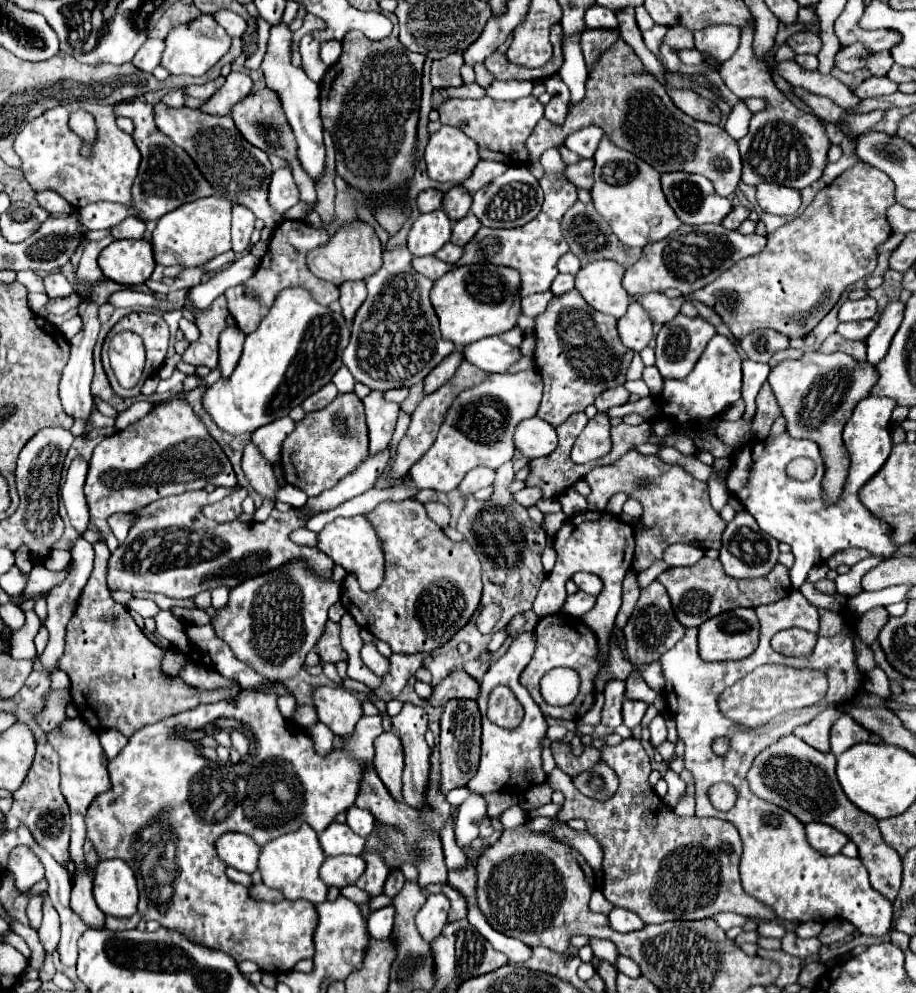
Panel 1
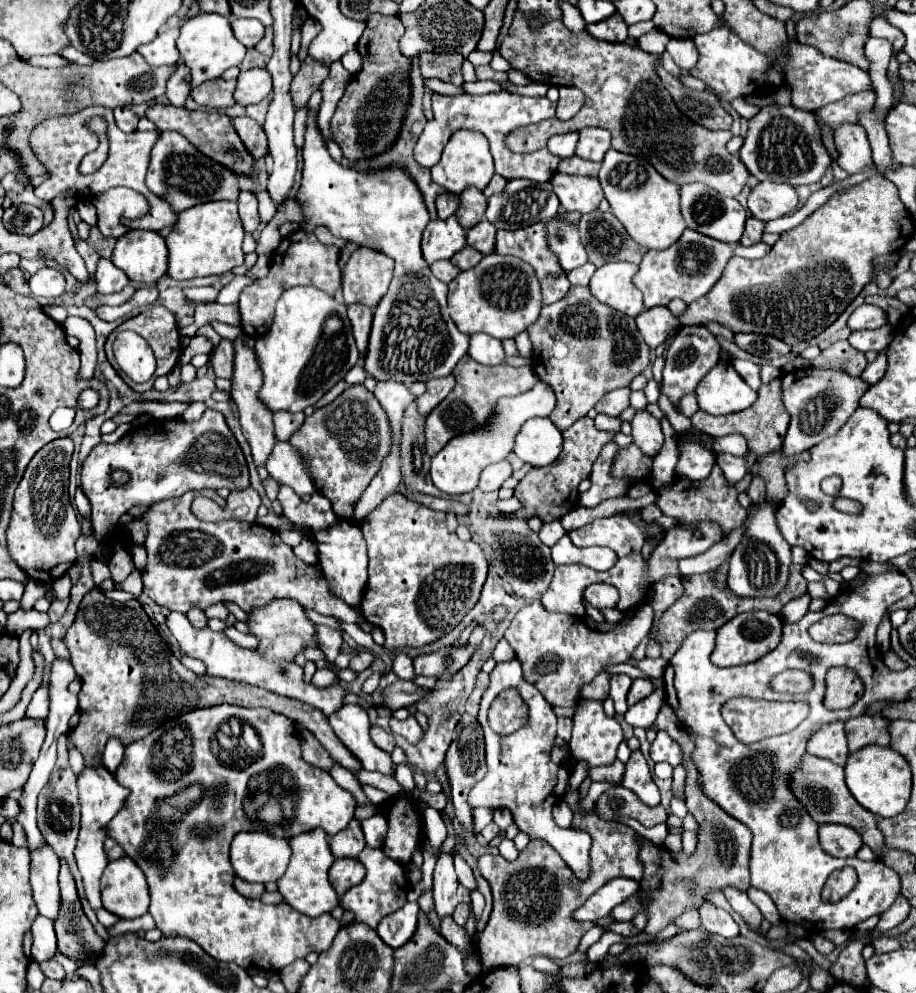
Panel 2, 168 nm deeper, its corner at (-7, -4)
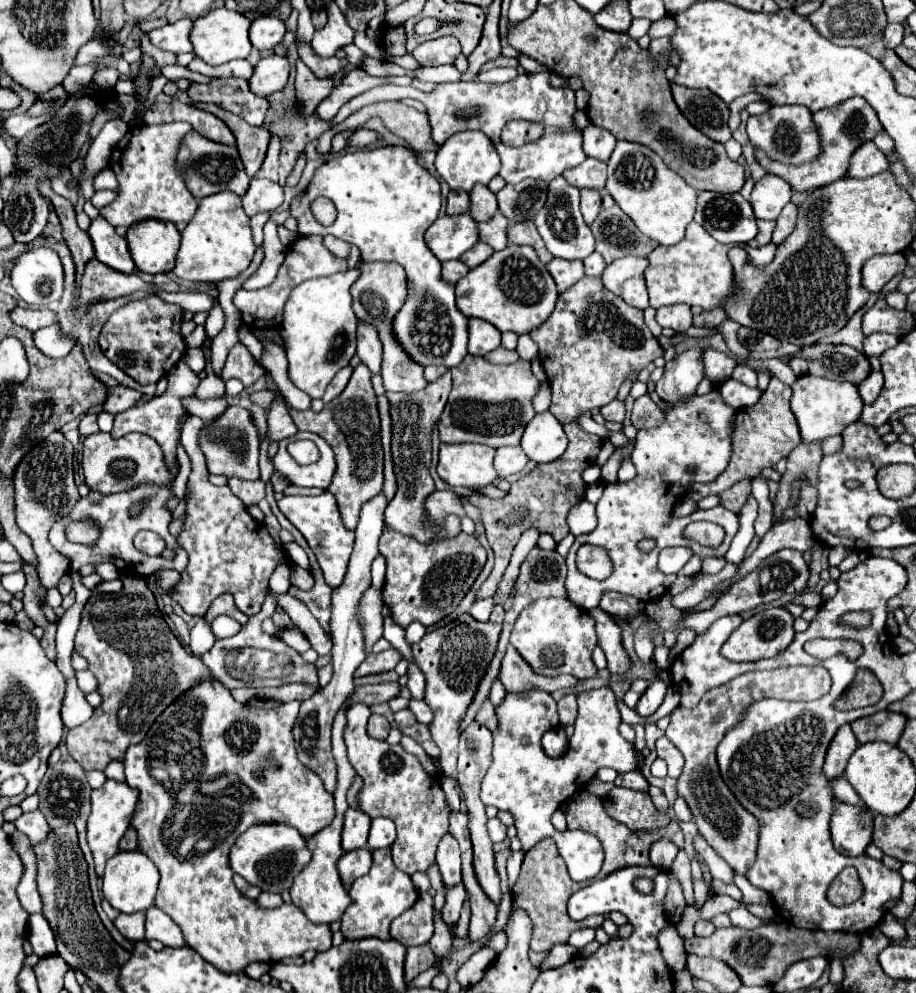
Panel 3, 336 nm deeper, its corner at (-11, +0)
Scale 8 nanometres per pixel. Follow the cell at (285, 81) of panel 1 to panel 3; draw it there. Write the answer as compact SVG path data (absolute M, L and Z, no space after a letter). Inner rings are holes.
M377 147L346 154L346 163L325 163L321 165L305 191L297 193L291 201L291 217L299 223L299 235L335 235L351 245L357 245L361 251L361 259L391 259L403 265L407 273L407 299L395 315L395 339L403 343L407 355L415 359L421 367L427 365L443 365L447 369L457 367L461 359L467 355L467 323L469 319L455 307L453 285L441 279L441 263L429 251L423 241L427 227L437 219L441 207L439 181L419 165L415 153L409 147ZM317 197L329 197L335 203L337 219L331 227L323 227L311 215L309 205Z

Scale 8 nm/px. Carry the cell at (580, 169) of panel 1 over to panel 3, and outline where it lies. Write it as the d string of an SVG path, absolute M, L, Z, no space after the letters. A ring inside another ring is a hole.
M581 189L581 213L585 217L585 223L593 223L601 209L601 193L591 189Z

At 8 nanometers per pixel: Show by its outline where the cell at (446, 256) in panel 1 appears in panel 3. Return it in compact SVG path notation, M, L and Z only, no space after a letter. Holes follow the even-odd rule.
M479 241L479 243L475 243L475 247L471 247L471 251L467 251L467 253L461 255L461 261L467 263L473 269L473 267L481 265L487 257L491 257L491 253L493 253L493 249L487 243Z

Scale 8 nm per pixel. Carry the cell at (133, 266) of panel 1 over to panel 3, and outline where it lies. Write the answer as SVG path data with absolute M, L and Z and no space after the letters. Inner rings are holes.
M139 221L125 235L135 267L143 273L169 273L175 265L181 235L173 223Z

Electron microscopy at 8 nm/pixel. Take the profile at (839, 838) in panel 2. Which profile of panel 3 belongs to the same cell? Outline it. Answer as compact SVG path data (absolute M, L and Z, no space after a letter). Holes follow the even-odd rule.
M837 803L831 815L831 839L839 853L843 855L863 855L871 843L873 815L871 811L861 811L859 807ZM869 819L869 829L865 821Z

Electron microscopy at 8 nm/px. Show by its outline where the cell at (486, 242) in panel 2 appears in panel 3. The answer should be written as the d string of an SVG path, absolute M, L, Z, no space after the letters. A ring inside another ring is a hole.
M495 213L489 221L483 221L479 223L479 237L483 243L491 245L495 251L501 251L507 247L507 225L509 221L501 215L501 213Z

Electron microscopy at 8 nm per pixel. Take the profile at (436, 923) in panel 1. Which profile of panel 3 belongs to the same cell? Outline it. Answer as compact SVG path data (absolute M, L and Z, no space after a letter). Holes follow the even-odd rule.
M447 833L439 847L437 847L437 865L443 875L443 885L447 889L461 883L461 857L459 857L459 843L453 839L451 833Z

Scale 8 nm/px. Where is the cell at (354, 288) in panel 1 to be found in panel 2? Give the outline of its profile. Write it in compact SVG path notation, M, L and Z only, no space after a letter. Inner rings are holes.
M349 307L347 309L347 317L351 321L353 327L353 337L357 343L357 349L361 353L361 357L367 355L367 345L369 345L369 333L371 333L371 319L373 319L373 311L367 311L367 307Z

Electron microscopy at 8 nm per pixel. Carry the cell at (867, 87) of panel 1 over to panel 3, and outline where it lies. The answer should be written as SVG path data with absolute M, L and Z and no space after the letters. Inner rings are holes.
M851 97L835 107L829 107L829 109L823 109L823 111L817 111L813 113L813 121L817 125L817 133L821 137L821 147L823 147L823 153L811 161L811 163L805 163L805 165L799 165L799 167L793 167L793 165L783 165L783 163L777 163L777 161L771 161L767 159L767 155L759 149L755 149L755 157L757 161L773 175L779 175L783 177L787 183L791 183L793 189L797 191L805 191L805 189L817 189L817 187L823 187L823 185L829 185L837 179L841 179L845 173L847 173L847 167L849 167L849 157L851 153L865 141L873 139L883 127L875 115L875 109L863 99L863 97Z

